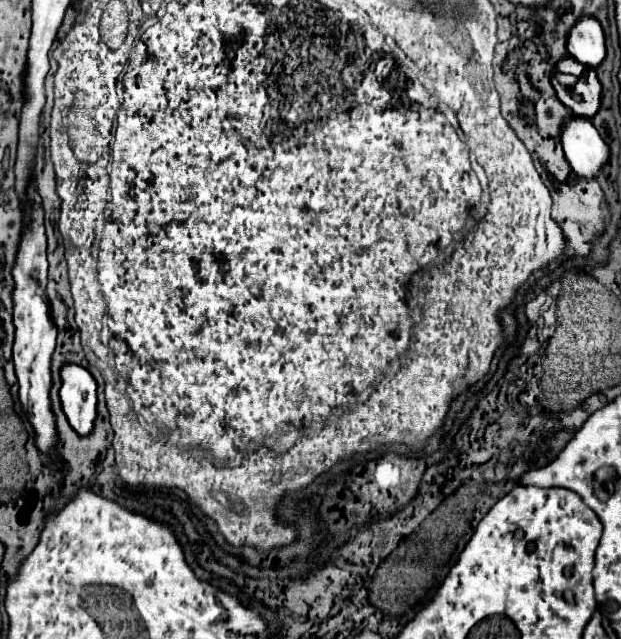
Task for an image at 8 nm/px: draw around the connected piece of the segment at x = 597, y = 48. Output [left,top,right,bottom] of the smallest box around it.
[567,17,605,67]

